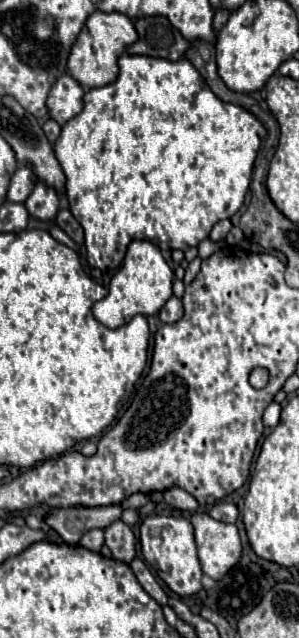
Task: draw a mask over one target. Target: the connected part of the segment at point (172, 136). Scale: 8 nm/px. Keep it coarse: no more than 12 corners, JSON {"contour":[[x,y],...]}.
{"contour":[[124,53],[54,143],[86,259],[186,251],[266,129],[188,59]]}

